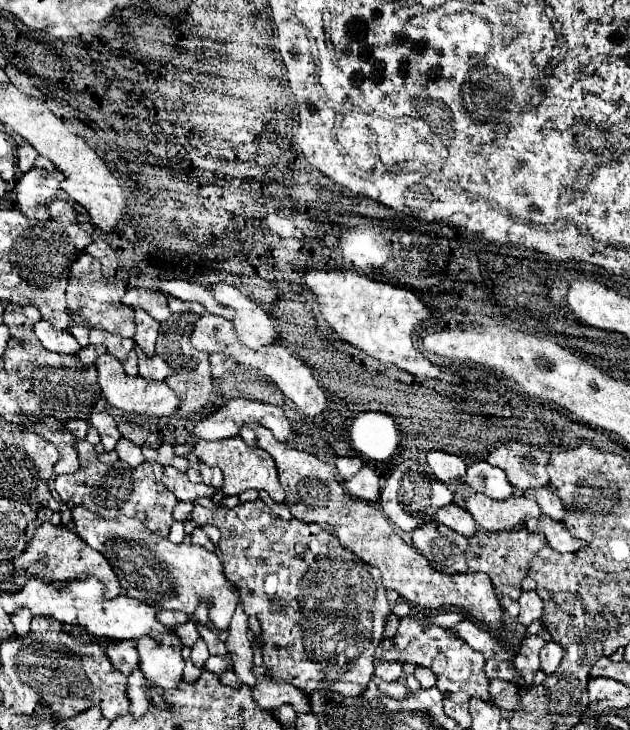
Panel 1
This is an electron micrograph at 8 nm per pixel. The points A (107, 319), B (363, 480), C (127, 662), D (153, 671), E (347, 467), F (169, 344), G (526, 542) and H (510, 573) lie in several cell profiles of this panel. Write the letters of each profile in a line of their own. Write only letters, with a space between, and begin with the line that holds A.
A
B
C
D
E
F
G H

